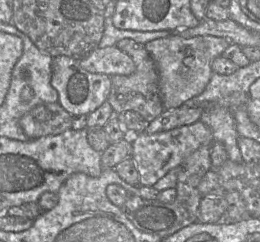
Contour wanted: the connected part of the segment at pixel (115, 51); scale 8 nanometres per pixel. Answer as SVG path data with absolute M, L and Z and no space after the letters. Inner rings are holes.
M116 46L97 47L80 58L79 64L88 72L108 76L130 75L135 71L132 58Z

